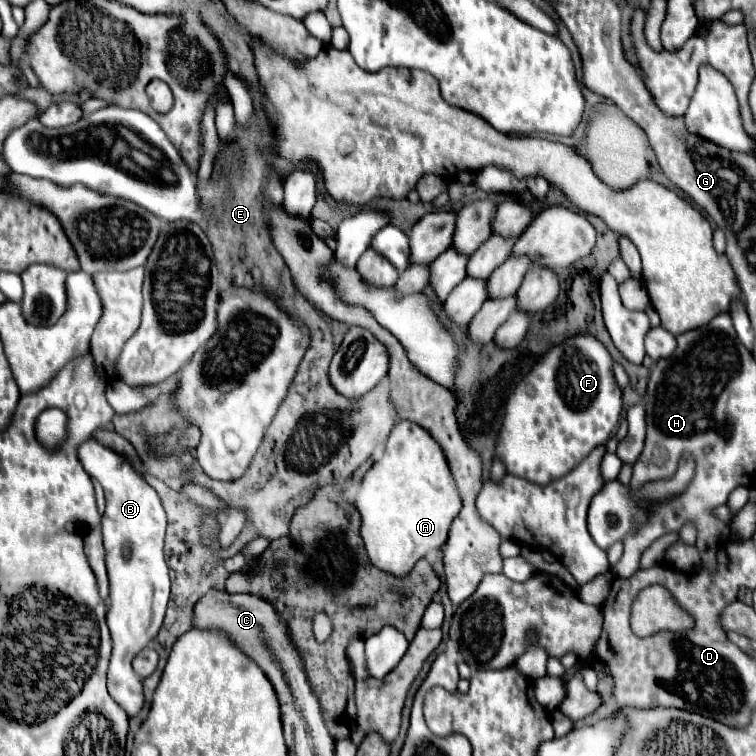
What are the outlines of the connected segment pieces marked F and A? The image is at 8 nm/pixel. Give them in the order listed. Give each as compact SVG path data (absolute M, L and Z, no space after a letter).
M580 331L572 337L566 337L562 343L558 345L552 345L538 361L536 365L530 369L528 375L524 375L518 385L512 389L508 401L506 401L506 411L504 411L504 421L502 421L502 427L500 427L500 433L496 437L496 445L494 445L494 459L500 459L506 467L506 473L510 475L516 475L516 477L522 477L522 479L528 479L530 483L536 483L536 485L548 485L564 475L568 475L584 457L590 455L592 449L596 449L598 445L604 445L610 437L612 437L612 431L616 427L616 423L620 421L620 413L622 413L622 389L618 387L616 379L614 379L614 371L612 371L612 357L606 349L606 345L598 339L594 339L594 335L590 331Z
M398 421L386 441L386 451L380 461L376 461L364 475L360 493L354 499L356 509L362 517L360 535L364 539L370 563L386 573L396 577L404 577L412 571L412 567L432 549L440 549L448 539L448 529L452 519L458 515L462 503L452 481L448 463L440 445L424 431L420 425L412 421Z

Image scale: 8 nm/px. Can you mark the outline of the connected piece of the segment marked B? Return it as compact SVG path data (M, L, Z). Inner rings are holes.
M88 439L78 449L78 457L86 473L102 485L106 497L106 511L102 515L106 569L110 579L110 609L106 619L114 641L108 669L108 693L128 717L134 717L144 705L144 693L140 679L132 671L132 659L156 637L170 597L170 575L164 559L166 513L156 491L124 457L94 439Z

